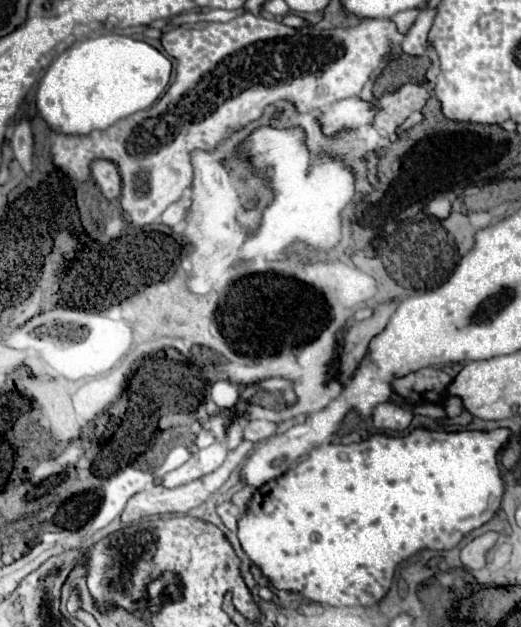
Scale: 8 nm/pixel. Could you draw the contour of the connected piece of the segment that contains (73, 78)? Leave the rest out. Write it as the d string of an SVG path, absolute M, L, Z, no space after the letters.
M122 34L78 40L64 50L40 78L36 110L54 132L86 136L92 130L106 130L114 122L150 108L164 94L170 74L170 58L144 40Z

